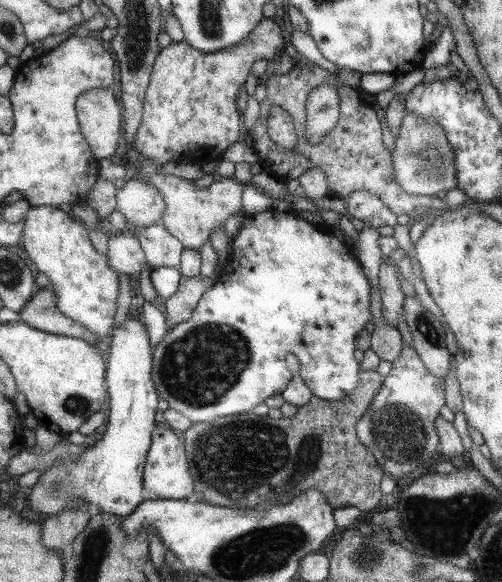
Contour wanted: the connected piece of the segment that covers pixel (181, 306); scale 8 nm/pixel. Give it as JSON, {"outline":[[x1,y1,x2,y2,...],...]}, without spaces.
{"outline":[[181,276,176,291,163,301,166,314,166,327,185,322,196,307,201,295,216,282,215,276,187,278]]}

